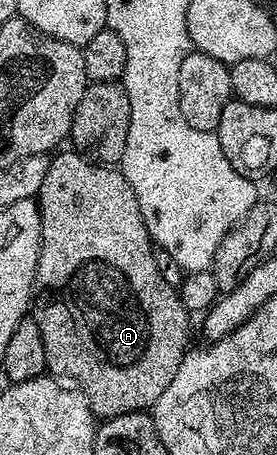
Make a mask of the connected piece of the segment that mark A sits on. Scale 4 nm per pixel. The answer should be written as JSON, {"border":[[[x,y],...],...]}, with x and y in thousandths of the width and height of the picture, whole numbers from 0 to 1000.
{"border":[[[285,332],[256,334],[206,334],[177,352],[166,393],[152,393],[152,411],[137,426],[144,558],[137,560],[130,624],[108,688],[137,710],[137,727],[152,727],[152,756],[166,760],[170,818],[285,855],[325,886],[336,916],[350,921],[534,903],[563,888],[570,868],[585,868],[585,859],[599,859],[599,851],[614,851],[614,842],[628,835],[628,822],[643,815],[643,804],[657,800],[664,778],[686,765],[686,752],[679,752],[686,690],[679,677],[657,666],[643,635],[617,629],[614,622],[599,622],[581,596],[570,596],[570,585],[556,574],[556,532],[513,481],[513,464],[498,455],[498,429],[484,429],[484,411],[469,411],[469,402],[448,391],[430,369],[390,358],[350,358]]]}

